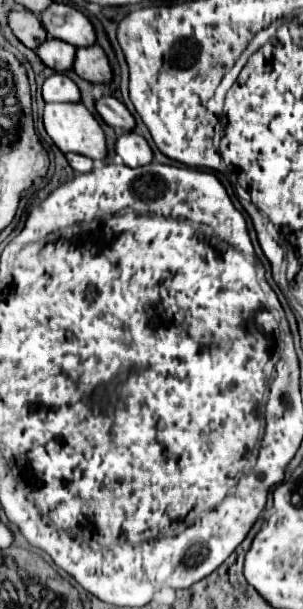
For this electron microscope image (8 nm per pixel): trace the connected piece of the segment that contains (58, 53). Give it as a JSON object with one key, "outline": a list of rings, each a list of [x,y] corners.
{"outline":[[[49,38],[47,42],[43,42],[35,52],[39,54],[39,58],[43,60],[45,66],[57,70],[57,72],[67,72],[73,68],[73,60],[75,60],[75,46]]]}

